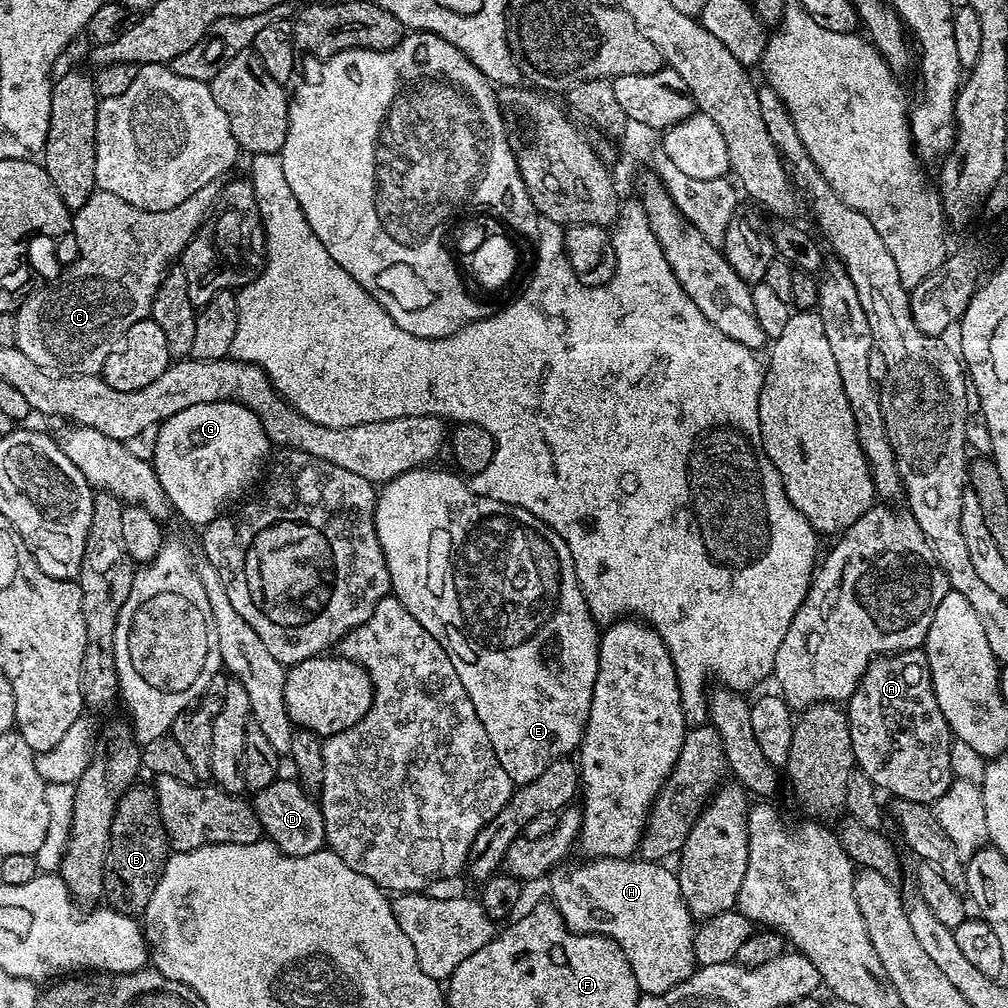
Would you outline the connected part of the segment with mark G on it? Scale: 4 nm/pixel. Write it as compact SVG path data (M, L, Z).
M234 400L206 402L178 410L178 414L161 422L155 432L156 441L152 444L150 459L153 470L158 474L158 482L162 482L162 490L175 515L197 526L209 524L225 511L224 503L227 500L242 495L244 488L251 486L252 479L259 474L270 449L270 441L262 422L247 406Z

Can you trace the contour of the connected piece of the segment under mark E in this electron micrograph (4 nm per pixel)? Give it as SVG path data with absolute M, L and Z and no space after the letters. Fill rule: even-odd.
M425 466L415 468L406 474L394 477L393 480L389 480L387 484L379 489L376 497L376 533L378 534L378 542L384 551L386 566L390 570L391 595L395 596L398 602L402 602L402 606L406 606L406 610L410 610L410 614L414 614L414 618L418 618L418 622L422 626L422 630L426 630L426 634L430 634L444 647L450 662L454 662L454 670L458 670L458 678L462 678L462 686L466 686L466 694L470 694L470 702L474 702L478 722L482 722L482 730L486 730L486 734L490 738L490 746L494 746L494 754L498 754L498 762L502 762L502 770L506 770L506 774L511 778L513 785L519 786L538 778L538 774L542 774L542 770L546 770L546 766L550 766L556 759L571 757L579 749L580 738L584 735L584 727L588 722L590 702L594 694L594 678L598 678L598 650L600 649L602 632L595 618L590 614L588 598L580 589L578 574L574 570L574 558L570 554L570 546L566 546L564 539L550 526L546 526L546 522L542 522L537 516L530 514L530 510L522 510L518 506L510 506L506 502L498 502L494 498L480 496L472 489L471 483L463 475L457 474L455 471L452 472L439 472L436 466Z

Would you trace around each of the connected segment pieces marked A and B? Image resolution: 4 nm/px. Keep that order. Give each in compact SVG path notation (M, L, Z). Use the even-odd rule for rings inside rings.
M923 651L893 652L873 660L854 694L846 701L846 711L855 767L866 773L881 793L889 792L889 797L897 800L931 806L946 794L946 790L950 790L954 779L950 766L954 733L938 706L928 658Z
M137 782L122 794L112 815L104 862L103 899L116 911L139 917L162 878L169 855L168 835L160 817L156 793L149 785L147 788L143 782Z

